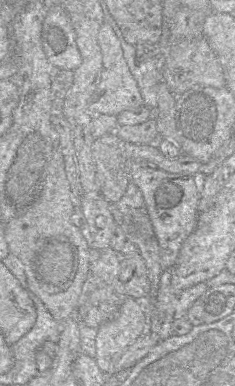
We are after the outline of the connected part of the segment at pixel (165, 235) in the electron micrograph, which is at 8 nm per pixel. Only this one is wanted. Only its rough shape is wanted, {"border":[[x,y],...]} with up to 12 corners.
{"border":[[136,166],[162,271],[196,228],[201,176]]}

